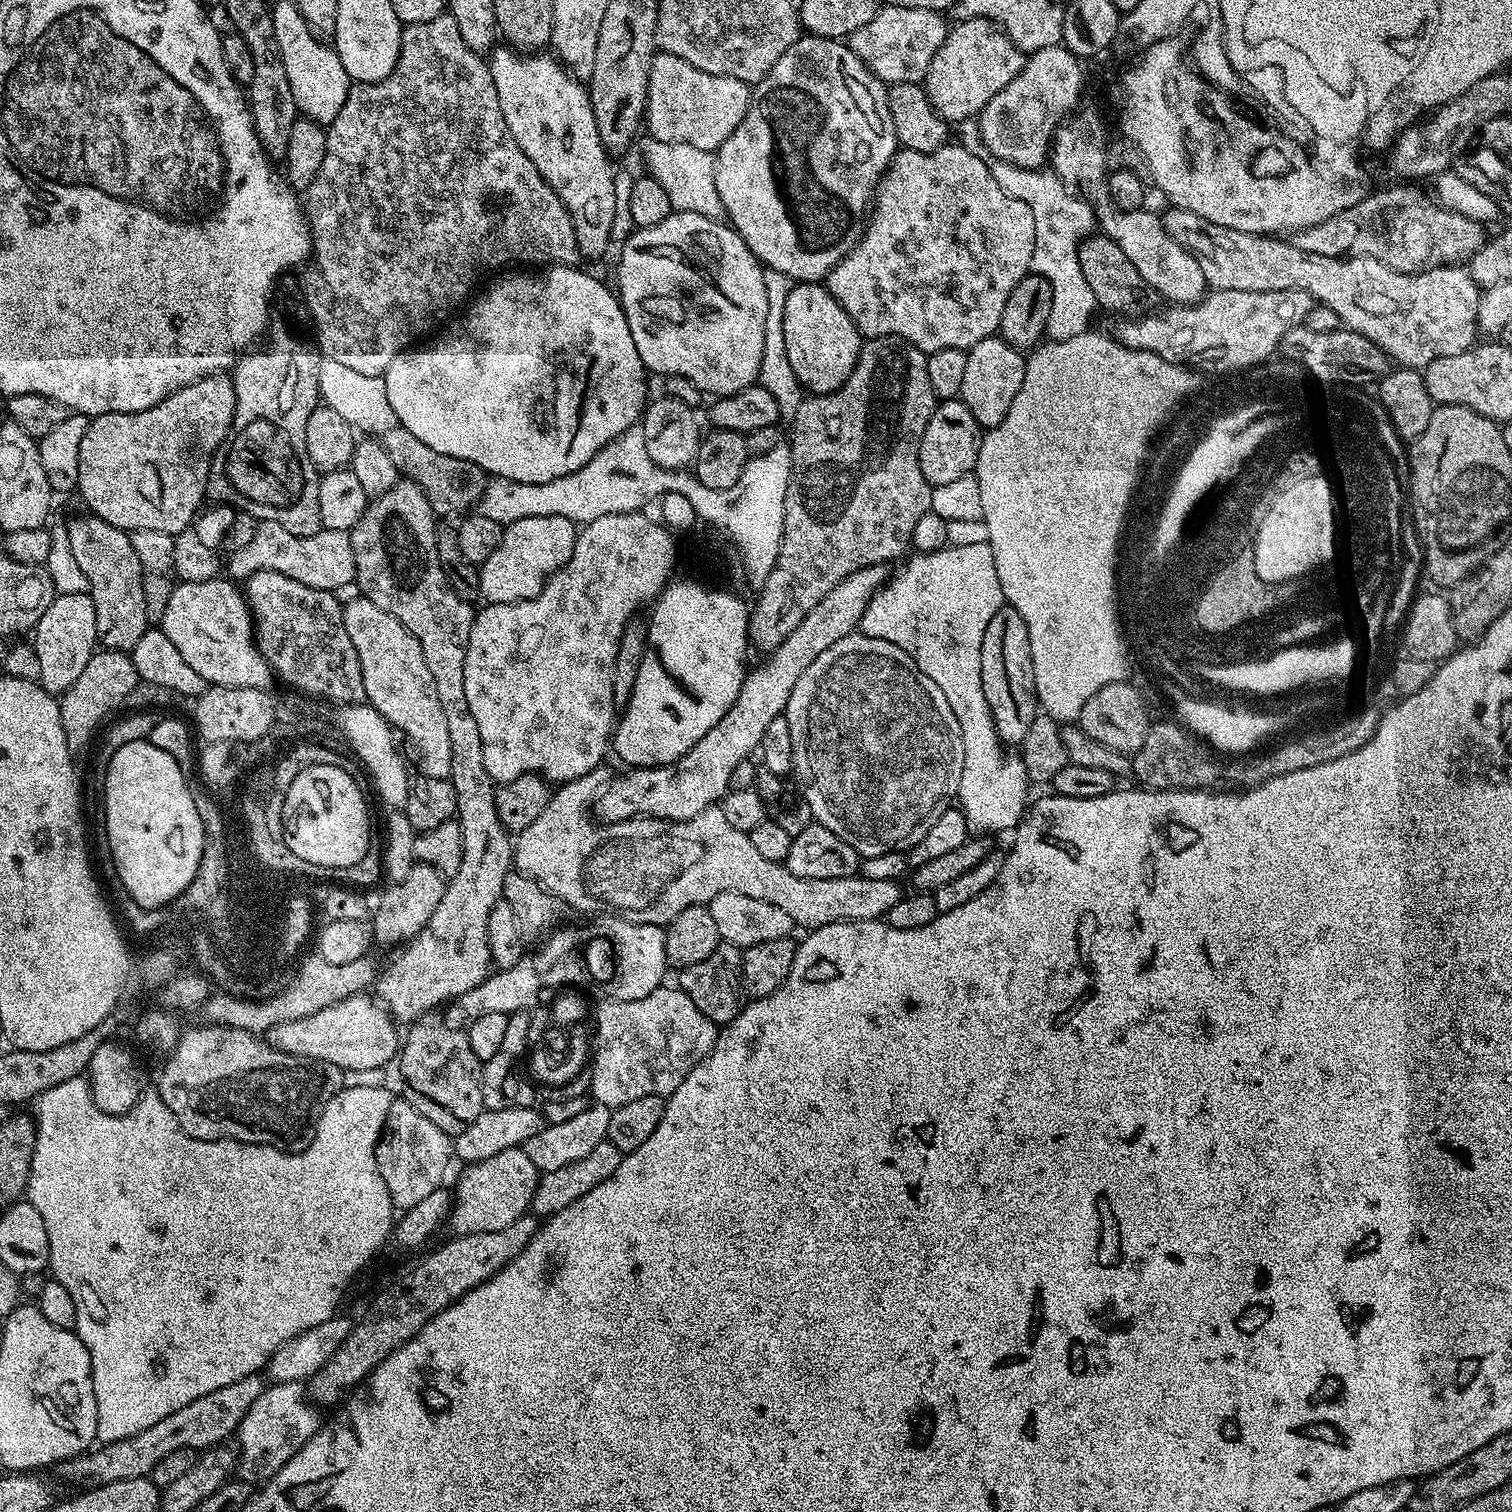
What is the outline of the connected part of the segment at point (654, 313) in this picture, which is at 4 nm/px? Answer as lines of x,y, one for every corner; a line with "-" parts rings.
673,211
658,226
649,228
636,228
628,236
628,241
620,248
620,261
616,264
615,291
624,307
626,322
630,326
630,334
634,334
634,346
638,346
638,358
642,358
645,369
649,373
660,372
661,377
681,376
690,378
694,386
698,386
709,397
729,396
753,387
760,379
762,366
762,338
766,334
766,282
764,281
765,269
756,255
742,242
736,229
720,220
711,220
702,214

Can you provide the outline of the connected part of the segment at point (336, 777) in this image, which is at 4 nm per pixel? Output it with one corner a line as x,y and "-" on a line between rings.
314,765
302,770
286,791
279,822
282,829
282,844
298,858
302,858
308,866
312,868
352,866
361,861
362,856
366,854
374,831
371,822
368,821
368,804
364,801
364,792
356,785
356,778
353,773
338,766

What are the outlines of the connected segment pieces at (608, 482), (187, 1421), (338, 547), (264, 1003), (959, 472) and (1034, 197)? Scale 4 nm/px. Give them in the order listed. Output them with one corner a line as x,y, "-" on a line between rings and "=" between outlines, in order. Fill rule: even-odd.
640,426
627,428
616,440
611,440
586,466
566,474
562,478
554,478
550,482
514,482
492,478
484,485
484,493
480,496
479,515
494,518
494,522
505,526
518,522
518,518
570,518
577,526
594,522
594,518
606,518
606,514
626,514
638,512
649,507
648,496
652,496
652,488
644,488
644,468
648,468
650,454
646,454
646,438
=
259,1375
247,1376
238,1382
230,1382
230,1386
222,1386
222,1390
214,1390
210,1394
202,1394
202,1398
194,1398
190,1406
182,1406
182,1410
174,1410
174,1414
169,1414
154,1426
142,1430
142,1434
134,1434
130,1438
122,1438
118,1442
100,1444
91,1450
80,1453
79,1456
71,1456
69,1460
62,1460
58,1465
60,1476
68,1484
84,1484
80,1486
95,1486
97,1484
109,1484
110,1482
122,1482
130,1478
151,1477
154,1466
162,1462
162,1458
168,1457
170,1450
179,1448
195,1448
197,1450
207,1450
223,1445
227,1436
231,1437
236,1429
240,1427
242,1418
250,1406
254,1406
254,1398
264,1391
266,1384
263,1379
260,1381
=
262,520
257,523
251,542
227,558
227,575
236,582
247,581
249,576
258,574
258,570
278,570
278,574
286,574
306,586
336,592
347,584
351,585
356,579
352,538
342,530
321,528
309,536
299,536
290,534
286,526
278,526
278,522
=
318,954
305,955
299,961
299,979
289,982
276,996
264,999
244,999
240,996
209,996
202,1006
203,1019
227,1028
244,1028
248,1032
266,1034
274,1026
318,1014
334,1002
342,1002
351,996
367,993
378,979
378,967
371,955
358,958
355,962
346,962
343,966
326,962
-
305,959
305,960
304,960
-
304,960
304,961
303,961
=
959,398
939,401
930,422
926,422
926,430
918,446
918,466
922,466
922,478
926,478
933,489
940,490
947,489
958,478
973,475
983,441
984,432
974,414
970,414
970,406
963,404
=
962,120
957,125
958,142
976,157
986,160
994,180
1006,194
1018,201
1025,201
1034,216
1034,251
1031,255
1031,271
1051,282
1052,302
1050,317
1047,319
1045,335
1055,343
1066,338
1077,337
1091,327
1094,310
1098,305
1094,292
1083,277
1082,266
1078,263
1080,242
1091,235
1097,227
1095,208
1091,201
1065,183
1050,168
1032,169
1014,166
991,155
981,140
979,121

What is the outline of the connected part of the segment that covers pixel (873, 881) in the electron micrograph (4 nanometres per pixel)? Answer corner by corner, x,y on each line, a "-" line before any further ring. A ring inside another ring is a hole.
598,767
582,778
559,785
549,795
542,814
538,814
538,818
514,840
515,871
538,881
547,892
568,903
569,909
666,926
690,906
706,906
718,894
737,892
770,902
770,906
779,906
785,914
790,914
793,925
800,927
801,924
804,930
811,930
847,920
887,917
890,906
901,898
901,885
886,878
866,878
859,874
846,878
798,878
790,874
784,864
762,858
750,843
748,833
734,830
719,806
702,810
702,814
694,814
694,818
682,822
655,820
652,816
636,816
617,824
597,822
590,809
605,783
604,771
603,767

